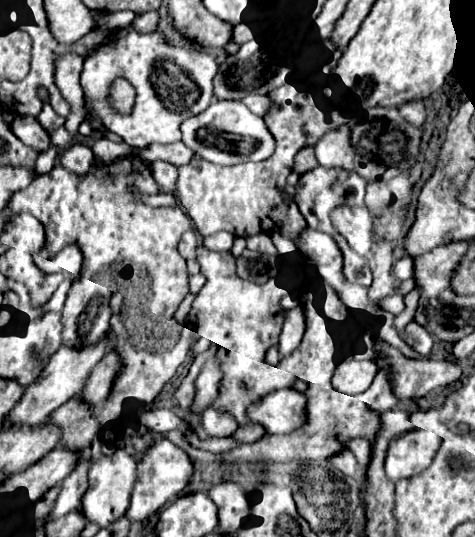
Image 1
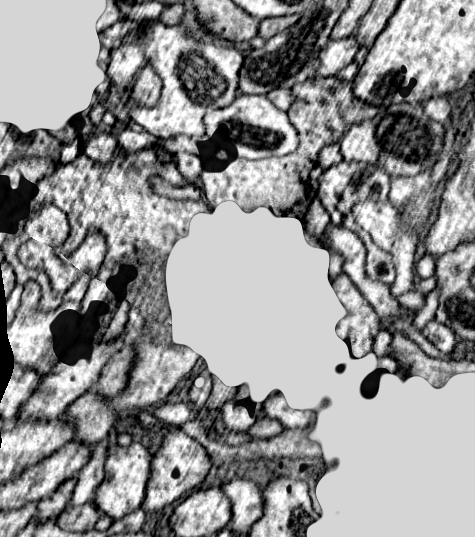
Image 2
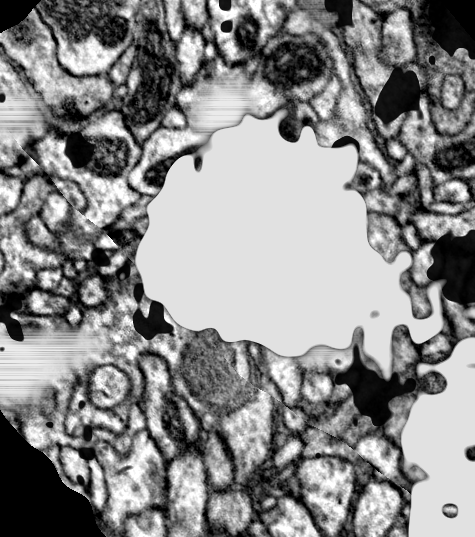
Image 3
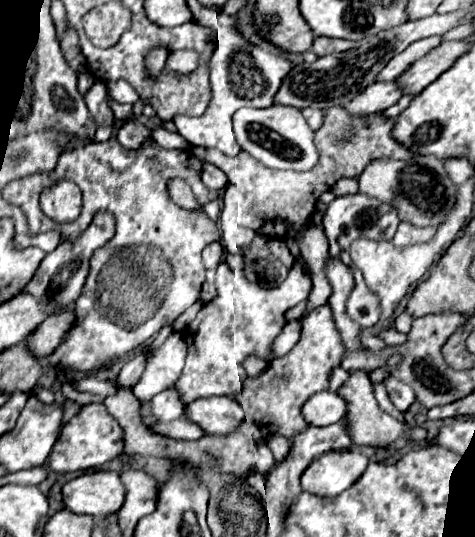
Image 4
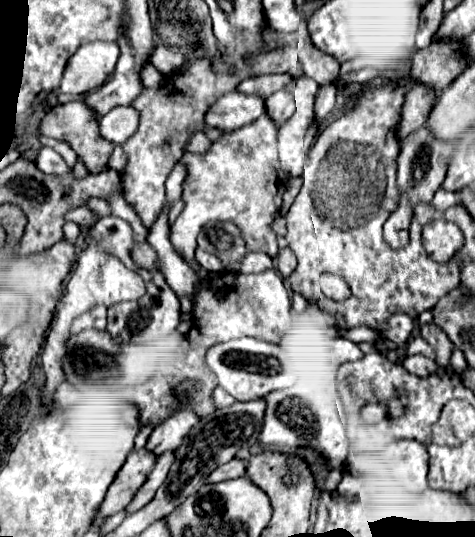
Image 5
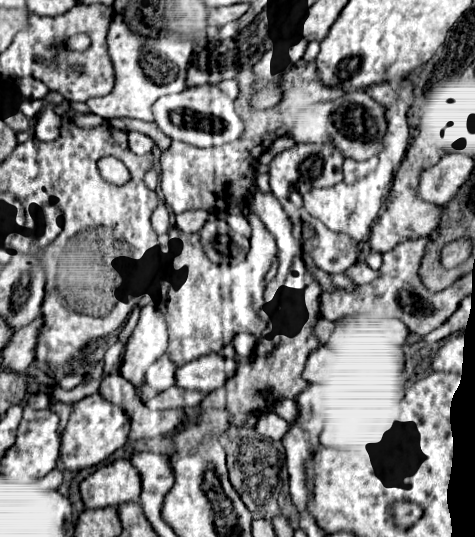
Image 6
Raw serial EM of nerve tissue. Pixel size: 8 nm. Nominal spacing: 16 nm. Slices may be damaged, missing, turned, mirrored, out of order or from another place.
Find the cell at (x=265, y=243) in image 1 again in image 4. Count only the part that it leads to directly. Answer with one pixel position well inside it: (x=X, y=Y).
(x=279, y=249)

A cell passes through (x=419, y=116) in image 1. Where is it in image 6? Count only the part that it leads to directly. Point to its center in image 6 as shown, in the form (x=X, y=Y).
(x=384, y=92)

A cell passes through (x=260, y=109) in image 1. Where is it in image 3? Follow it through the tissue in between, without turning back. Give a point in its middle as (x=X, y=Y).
(x=175, y=118)

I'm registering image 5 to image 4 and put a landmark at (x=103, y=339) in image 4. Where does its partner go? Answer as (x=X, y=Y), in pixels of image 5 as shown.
(x=361, y=123)

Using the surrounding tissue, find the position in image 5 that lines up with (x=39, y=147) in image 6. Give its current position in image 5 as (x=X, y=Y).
(x=409, y=307)

